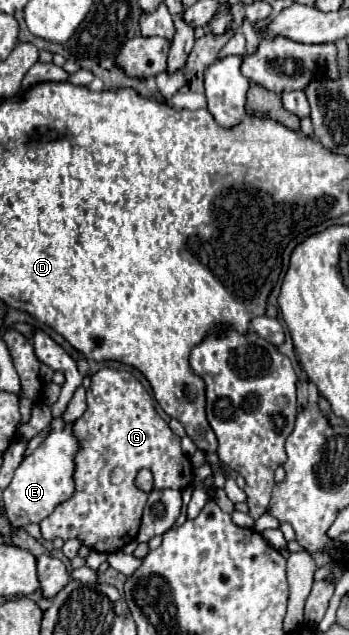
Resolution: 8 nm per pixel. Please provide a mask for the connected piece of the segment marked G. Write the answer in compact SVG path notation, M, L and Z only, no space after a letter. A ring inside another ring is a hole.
M101 369L91 377L91 387L87 389L87 409L81 419L73 423L73 435L79 441L79 449L75 455L75 495L57 505L57 509L41 521L43 539L81 539L89 549L101 553L115 553L129 541L137 537L141 525L143 505L147 501L147 493L135 487L135 477L141 469L149 469L153 473L153 489L187 489L193 481L193 465L189 457L181 449L181 437L177 437L169 425L157 415L153 407L153 399L147 389L127 371L121 369Z

